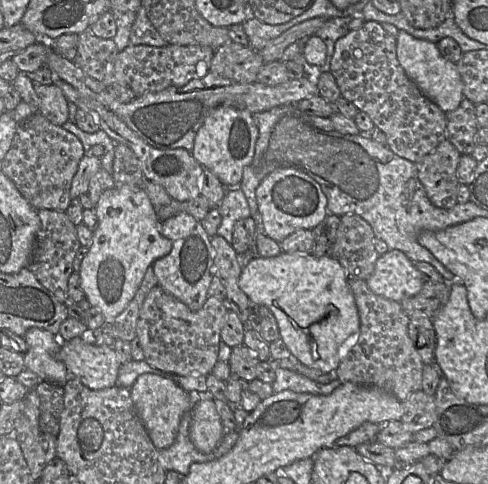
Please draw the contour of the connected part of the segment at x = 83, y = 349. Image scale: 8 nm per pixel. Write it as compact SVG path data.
M86 337L61 342L57 357L73 378L92 390L116 385L121 364L112 347L95 345Z

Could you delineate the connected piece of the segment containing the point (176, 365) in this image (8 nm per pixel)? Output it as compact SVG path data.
M155 286L146 296L139 312L136 336L145 362L152 368L177 376L207 376L218 362L221 329L227 308L223 301L207 297L202 308L190 310L184 303Z

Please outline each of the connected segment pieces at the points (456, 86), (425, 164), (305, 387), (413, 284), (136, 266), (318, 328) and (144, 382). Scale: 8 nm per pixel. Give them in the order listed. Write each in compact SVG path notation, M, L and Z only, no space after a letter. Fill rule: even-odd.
M399 30L396 42L397 59L421 93L445 113L456 110L464 98L463 81L456 64L441 56L436 43L415 38L403 30Z
M447 139L416 163L419 179L430 202L440 209L451 209L457 203L459 182L457 167L460 152Z
M270 361L269 365L272 365L276 374L275 381L272 383L274 393L289 390L312 395L329 395L341 385L339 380L334 380L329 384L314 382L298 372L276 367L274 361Z
M389 250L377 259L366 284L373 293L400 303L418 294L425 281L414 262L403 252Z
M115 186L100 196L95 206L97 225L79 275L85 299L98 308L106 320L113 320L135 296L148 267L166 256L172 241L160 232L161 221L142 188Z
M282 251L277 256L260 256L246 263L239 277L239 286L250 301L270 309L277 321L281 340L301 364L330 373L335 372L343 359L343 342L349 336L359 333L360 329L359 313L348 281L344 268L332 257Z
M142 374L137 377L130 388L130 396L135 412L157 450L173 444L181 418L187 412L191 412L194 403L200 399L198 394L199 392L188 394L170 378L153 374Z

